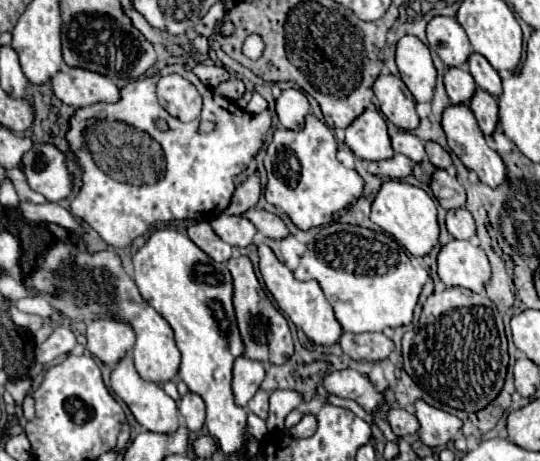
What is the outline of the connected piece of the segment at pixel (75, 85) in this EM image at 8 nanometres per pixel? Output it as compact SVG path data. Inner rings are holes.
M68 68L66 72L58 72L56 76L52 76L50 84L52 84L52 92L56 98L76 108L96 104L96 102L116 102L118 100L118 86L110 78L100 76L98 72L88 72L86 68Z

